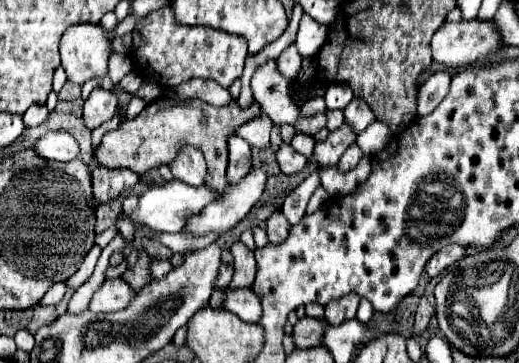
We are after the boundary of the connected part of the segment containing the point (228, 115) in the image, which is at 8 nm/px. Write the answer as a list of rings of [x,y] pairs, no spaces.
[[[155,99],[151,101],[135,119],[127,119],[115,131],[109,131],[103,137],[103,143],[97,149],[99,165],[107,169],[133,169],[135,173],[143,175],[149,169],[157,169],[161,165],[171,165],[171,161],[179,155],[185,145],[197,147],[207,159],[207,185],[213,189],[225,189],[227,179],[227,137],[235,133],[241,125],[263,115],[263,109],[257,101],[249,107],[241,107],[237,99],[227,103],[225,107],[213,107],[201,99]]]

